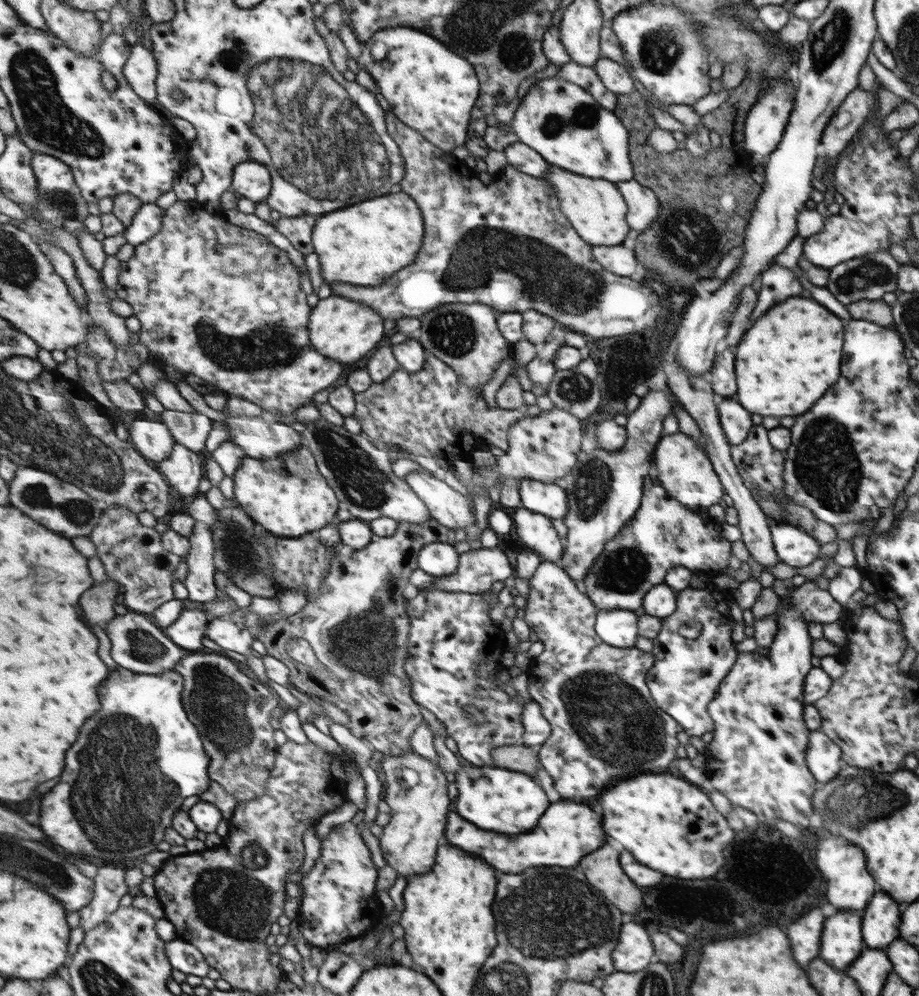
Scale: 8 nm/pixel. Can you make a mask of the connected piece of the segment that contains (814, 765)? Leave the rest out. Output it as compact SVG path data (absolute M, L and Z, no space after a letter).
M810 731L806 764L818 784L825 784L838 776L842 764L840 756L841 749L825 733Z

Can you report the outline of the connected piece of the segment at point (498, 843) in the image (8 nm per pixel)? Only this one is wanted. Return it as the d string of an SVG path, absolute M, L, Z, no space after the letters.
M555 802L549 812L545 812L545 820L529 832L529 834L517 834L517 836L507 836L499 832L487 832L477 828L473 822L465 820L457 812L449 814L449 828L445 829L445 834L449 830L449 840L451 844L457 844L459 848L465 848L465 852L477 852L483 860L489 860L497 870L503 872L523 872L527 868L535 866L561 866L561 868L573 868L583 854L593 852L597 846L603 844L603 830L601 830L601 816L595 814L591 808L575 802Z

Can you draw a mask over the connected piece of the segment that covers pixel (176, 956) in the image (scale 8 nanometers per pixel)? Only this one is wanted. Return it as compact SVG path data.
M176 938L166 942L165 951L167 951L174 969L183 972L185 975L194 974L201 976L201 978L209 976L210 964L193 944Z

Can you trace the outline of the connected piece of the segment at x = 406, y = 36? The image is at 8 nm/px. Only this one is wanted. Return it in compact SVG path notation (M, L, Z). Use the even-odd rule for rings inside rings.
M386 28L361 45L357 63L373 76L383 96L391 102L393 112L407 126L419 130L448 155L453 148L465 146L469 140L471 112L481 92L476 68L465 58L451 52L445 44L425 32ZM379 52L387 52L387 56L377 60Z

